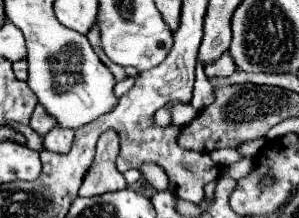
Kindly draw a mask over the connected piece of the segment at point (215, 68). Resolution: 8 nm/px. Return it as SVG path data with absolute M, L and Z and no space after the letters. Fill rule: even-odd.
M224 53L214 65L210 65L210 67L204 69L206 77L210 77L210 79L212 77L230 77L234 71L236 71L234 69L234 61L232 61L232 57L228 53Z

